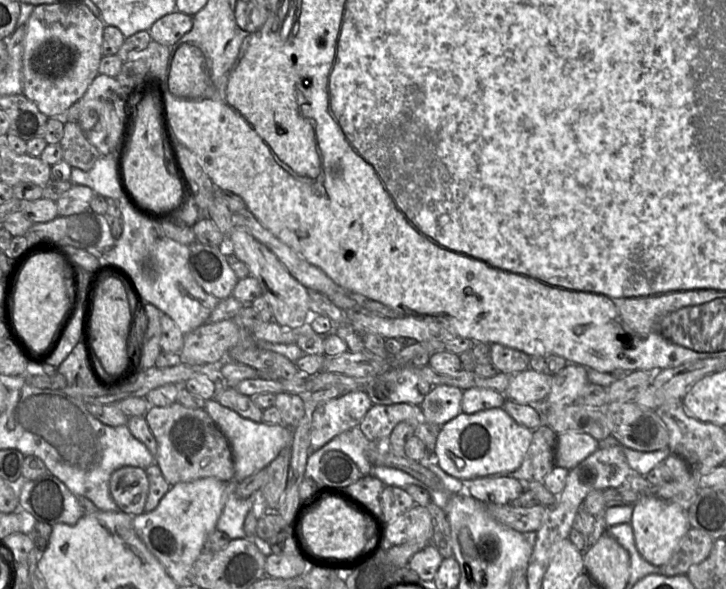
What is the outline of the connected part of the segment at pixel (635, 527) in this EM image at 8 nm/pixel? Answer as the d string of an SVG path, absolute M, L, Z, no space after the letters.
M640 496L633 505L630 525L640 555L650 564L662 567L677 552L681 539L690 529L686 510L656 496Z

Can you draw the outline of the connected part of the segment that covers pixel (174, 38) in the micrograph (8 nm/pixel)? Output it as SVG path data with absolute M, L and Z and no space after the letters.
M174 11L158 19L150 27L149 33L153 41L171 47L193 26L191 15Z

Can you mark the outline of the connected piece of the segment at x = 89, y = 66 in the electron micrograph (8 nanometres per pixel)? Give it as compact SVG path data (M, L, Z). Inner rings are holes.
M82 1L35 5L25 23L22 93L48 118L63 118L99 74L105 26Z

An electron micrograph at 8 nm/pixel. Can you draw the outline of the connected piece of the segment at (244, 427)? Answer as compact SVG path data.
M214 398L206 400L205 410L230 445L234 462L234 477L233 481L227 483L232 483L232 485L266 468L292 442L292 428L284 424L255 422L244 418L236 411L220 404Z

